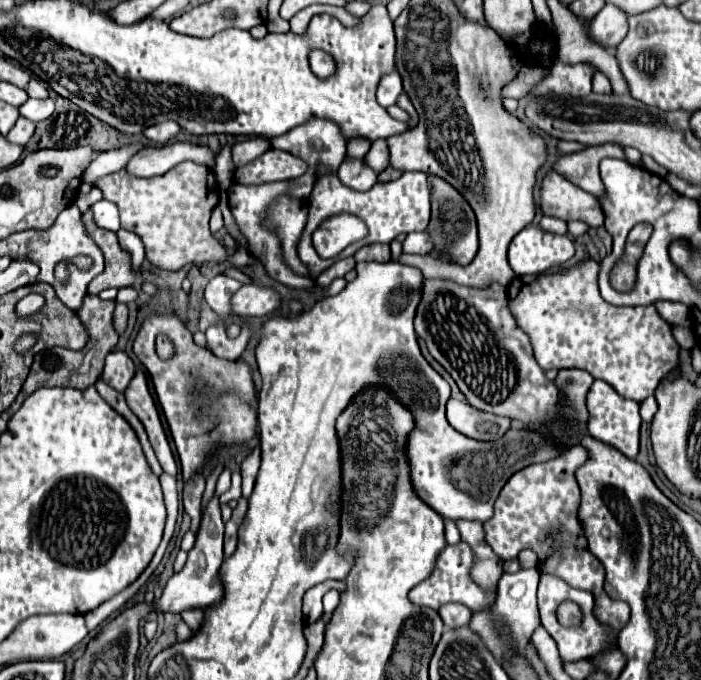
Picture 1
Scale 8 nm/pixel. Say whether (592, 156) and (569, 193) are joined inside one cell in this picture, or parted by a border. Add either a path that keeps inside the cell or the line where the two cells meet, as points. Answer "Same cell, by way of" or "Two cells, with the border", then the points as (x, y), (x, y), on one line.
Two cells, with the border (554, 170), (567, 178), (569, 182), (581, 188), (581, 190), (588, 192), (591, 196), (595, 196), (602, 203)

